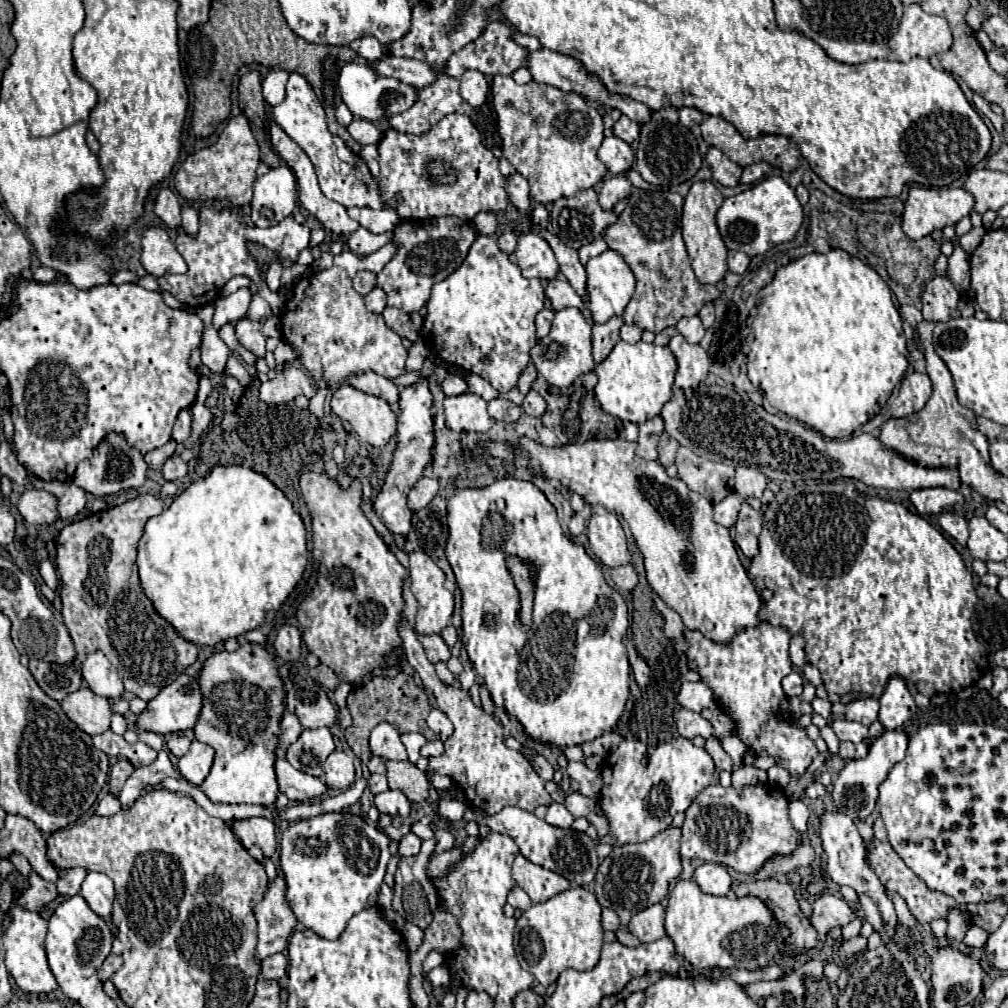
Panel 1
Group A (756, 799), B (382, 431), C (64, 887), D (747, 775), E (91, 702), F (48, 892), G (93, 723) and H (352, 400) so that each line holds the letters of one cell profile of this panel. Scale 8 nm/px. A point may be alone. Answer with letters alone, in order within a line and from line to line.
A
B H
C
D
E G
F

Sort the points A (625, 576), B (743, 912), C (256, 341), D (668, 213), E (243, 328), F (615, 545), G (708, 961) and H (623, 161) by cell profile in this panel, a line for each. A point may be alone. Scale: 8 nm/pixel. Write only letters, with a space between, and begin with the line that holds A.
A
B G
C E
D
F
H

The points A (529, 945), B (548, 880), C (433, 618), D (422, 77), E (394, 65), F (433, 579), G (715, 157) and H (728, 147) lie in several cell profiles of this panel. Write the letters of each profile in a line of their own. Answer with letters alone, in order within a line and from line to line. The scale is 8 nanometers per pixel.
A
B
C F
D E
G
H

